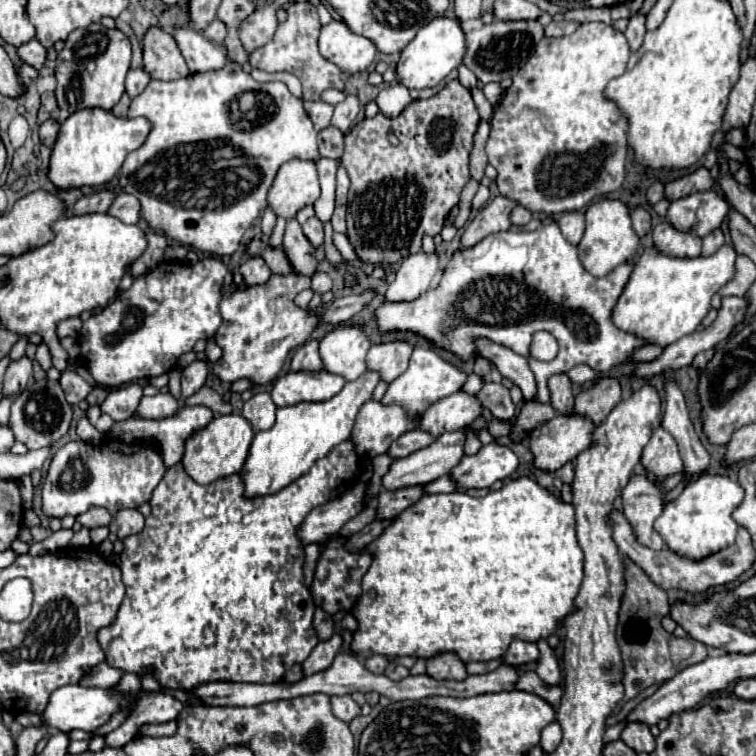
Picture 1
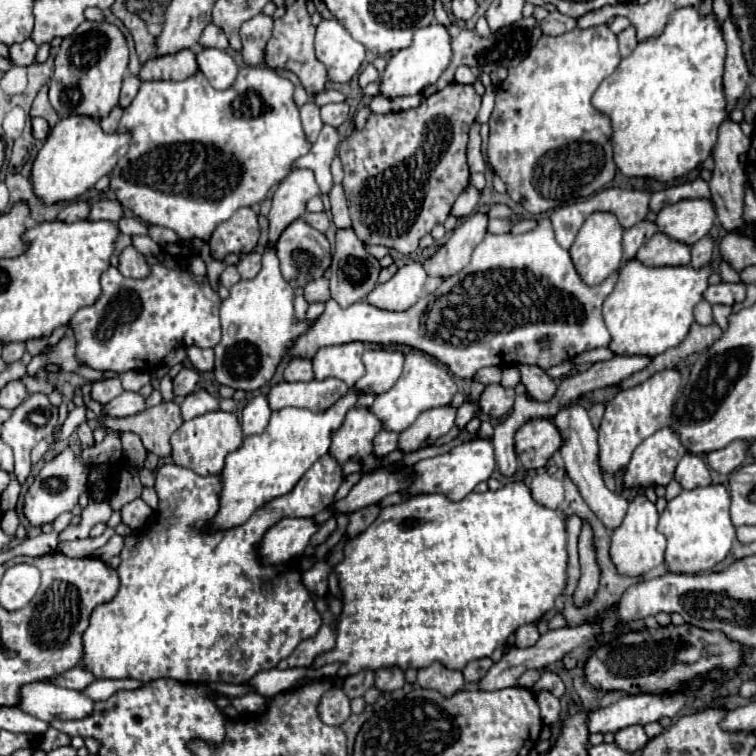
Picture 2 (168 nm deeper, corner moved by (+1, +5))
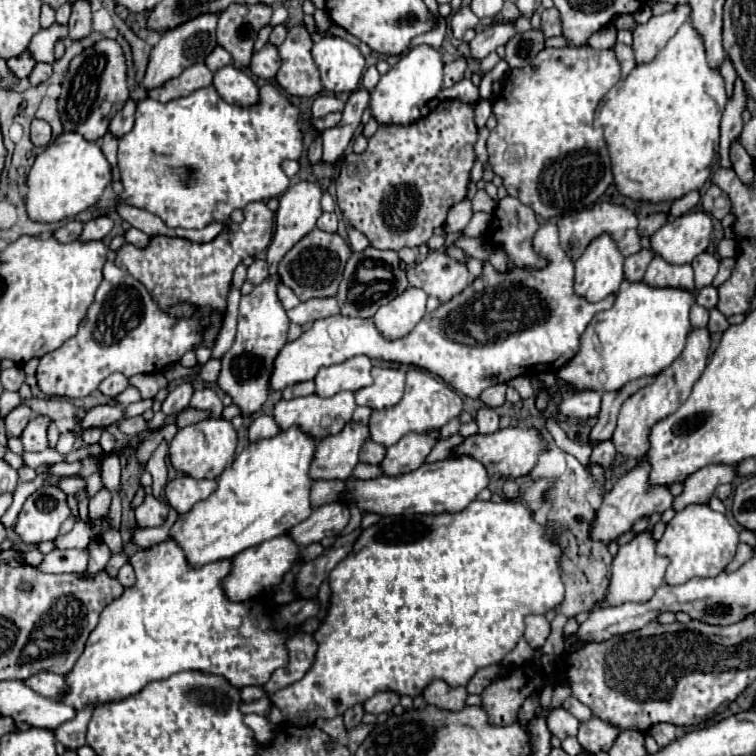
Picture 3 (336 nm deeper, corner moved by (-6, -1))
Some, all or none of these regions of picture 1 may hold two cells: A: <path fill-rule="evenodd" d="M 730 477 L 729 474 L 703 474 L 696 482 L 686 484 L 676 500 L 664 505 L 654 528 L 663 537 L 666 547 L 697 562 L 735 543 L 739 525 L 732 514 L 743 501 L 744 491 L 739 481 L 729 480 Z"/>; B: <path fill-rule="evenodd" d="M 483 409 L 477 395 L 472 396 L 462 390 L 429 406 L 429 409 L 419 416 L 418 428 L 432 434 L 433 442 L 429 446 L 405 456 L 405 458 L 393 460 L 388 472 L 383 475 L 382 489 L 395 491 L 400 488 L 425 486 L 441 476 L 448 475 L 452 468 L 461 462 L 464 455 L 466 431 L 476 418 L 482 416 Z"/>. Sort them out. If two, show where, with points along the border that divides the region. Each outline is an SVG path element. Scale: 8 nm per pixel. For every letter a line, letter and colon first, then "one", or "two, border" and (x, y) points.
A: one
B: two, border (466, 429), (461, 428), (448, 431), (434, 437)

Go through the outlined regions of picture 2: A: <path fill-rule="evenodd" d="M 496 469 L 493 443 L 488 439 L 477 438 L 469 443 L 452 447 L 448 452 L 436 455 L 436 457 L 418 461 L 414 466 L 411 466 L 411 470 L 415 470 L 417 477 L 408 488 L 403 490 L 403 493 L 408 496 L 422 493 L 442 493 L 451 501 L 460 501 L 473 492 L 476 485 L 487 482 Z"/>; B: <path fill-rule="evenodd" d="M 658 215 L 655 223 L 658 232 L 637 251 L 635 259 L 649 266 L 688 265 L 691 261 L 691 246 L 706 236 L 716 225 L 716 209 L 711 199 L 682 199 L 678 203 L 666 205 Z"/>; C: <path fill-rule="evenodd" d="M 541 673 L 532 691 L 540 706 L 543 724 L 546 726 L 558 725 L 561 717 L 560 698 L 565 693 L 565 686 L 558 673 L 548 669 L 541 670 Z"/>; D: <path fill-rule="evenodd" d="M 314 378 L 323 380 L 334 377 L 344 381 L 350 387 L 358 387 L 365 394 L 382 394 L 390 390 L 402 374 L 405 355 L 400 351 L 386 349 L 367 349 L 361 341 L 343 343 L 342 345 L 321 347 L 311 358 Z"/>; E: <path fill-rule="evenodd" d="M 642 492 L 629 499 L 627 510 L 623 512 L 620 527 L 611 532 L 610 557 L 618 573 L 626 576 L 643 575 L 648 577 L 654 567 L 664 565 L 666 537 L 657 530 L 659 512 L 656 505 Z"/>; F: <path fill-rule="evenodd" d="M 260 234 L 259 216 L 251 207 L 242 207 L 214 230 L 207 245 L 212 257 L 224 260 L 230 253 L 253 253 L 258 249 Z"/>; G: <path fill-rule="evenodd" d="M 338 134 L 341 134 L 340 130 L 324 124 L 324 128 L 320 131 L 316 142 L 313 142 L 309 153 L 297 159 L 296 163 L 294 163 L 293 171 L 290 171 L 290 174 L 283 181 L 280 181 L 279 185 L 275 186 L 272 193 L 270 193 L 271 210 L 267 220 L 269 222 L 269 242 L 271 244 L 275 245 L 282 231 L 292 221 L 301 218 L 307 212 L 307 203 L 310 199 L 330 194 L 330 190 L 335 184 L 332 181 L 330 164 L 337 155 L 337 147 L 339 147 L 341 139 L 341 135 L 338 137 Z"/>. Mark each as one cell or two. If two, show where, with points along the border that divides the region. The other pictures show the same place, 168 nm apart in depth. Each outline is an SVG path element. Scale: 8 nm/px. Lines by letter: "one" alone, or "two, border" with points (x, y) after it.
A: one
B: two, border (658, 232), (665, 232), (671, 238), (685, 242), (690, 246)
C: two, border (535, 694), (540, 689), (545, 689), (559, 698)
D: two, border (365, 350), (361, 357), (364, 373), (355, 382), (355, 385)
E: one
F: one
G: two, border (294, 168), (304, 167), (311, 170), (319, 189), (319, 195)

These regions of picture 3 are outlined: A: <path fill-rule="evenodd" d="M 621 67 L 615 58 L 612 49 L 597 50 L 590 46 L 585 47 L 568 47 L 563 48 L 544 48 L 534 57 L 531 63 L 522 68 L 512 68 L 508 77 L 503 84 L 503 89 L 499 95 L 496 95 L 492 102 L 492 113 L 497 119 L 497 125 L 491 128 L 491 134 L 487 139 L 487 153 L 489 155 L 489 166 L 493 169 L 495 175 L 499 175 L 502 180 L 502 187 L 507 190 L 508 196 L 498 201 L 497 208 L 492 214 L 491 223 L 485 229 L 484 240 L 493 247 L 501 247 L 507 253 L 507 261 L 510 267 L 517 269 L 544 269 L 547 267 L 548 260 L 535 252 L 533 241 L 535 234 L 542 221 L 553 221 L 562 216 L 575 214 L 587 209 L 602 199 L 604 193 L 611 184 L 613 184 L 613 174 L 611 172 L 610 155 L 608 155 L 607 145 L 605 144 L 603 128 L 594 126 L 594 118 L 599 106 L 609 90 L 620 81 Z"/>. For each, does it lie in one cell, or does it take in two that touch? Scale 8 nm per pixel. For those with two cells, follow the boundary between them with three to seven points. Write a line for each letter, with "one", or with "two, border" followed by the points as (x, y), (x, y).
A: two, border (508, 196), (514, 196), (526, 204), (541, 221)

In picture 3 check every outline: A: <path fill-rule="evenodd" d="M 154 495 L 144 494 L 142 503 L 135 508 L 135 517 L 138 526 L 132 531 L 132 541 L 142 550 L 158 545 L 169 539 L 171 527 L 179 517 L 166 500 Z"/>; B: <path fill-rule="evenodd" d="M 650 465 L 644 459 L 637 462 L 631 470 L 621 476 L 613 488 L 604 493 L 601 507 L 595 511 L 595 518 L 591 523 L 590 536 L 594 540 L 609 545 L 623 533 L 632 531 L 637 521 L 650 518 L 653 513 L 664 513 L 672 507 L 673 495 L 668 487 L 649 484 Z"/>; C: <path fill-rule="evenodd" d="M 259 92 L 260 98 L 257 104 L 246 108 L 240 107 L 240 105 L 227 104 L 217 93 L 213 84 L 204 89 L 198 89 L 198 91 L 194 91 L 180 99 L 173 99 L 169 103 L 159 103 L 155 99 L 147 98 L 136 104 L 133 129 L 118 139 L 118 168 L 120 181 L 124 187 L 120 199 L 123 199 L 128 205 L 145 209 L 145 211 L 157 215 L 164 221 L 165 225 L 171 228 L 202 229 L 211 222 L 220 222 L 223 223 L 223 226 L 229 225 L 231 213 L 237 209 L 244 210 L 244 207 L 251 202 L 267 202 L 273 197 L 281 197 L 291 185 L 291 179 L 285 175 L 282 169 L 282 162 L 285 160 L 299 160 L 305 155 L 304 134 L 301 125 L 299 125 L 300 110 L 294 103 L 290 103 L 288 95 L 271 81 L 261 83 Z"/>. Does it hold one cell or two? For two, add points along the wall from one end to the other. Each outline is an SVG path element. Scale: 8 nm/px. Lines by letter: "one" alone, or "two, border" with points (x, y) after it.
A: two, border (159, 498), (167, 508), (165, 521), (159, 526), (154, 527), (137, 526)
B: one
C: one

